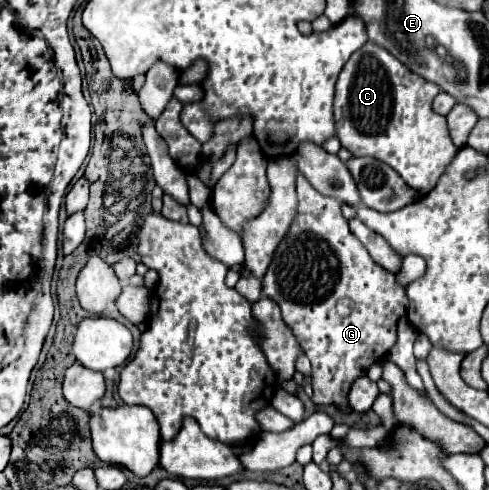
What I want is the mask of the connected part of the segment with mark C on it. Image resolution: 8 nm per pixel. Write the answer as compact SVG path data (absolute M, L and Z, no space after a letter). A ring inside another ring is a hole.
M366 41L344 65L334 97L334 119L336 119L336 135L354 157L374 157L382 163L394 167L400 177L416 191L430 191L438 183L442 171L450 165L458 149L450 141L450 129L446 127L446 117L438 115L432 109L434 97L440 93L436 83L426 83L422 75L412 75L412 71L400 63L394 55L390 55L384 47Z

